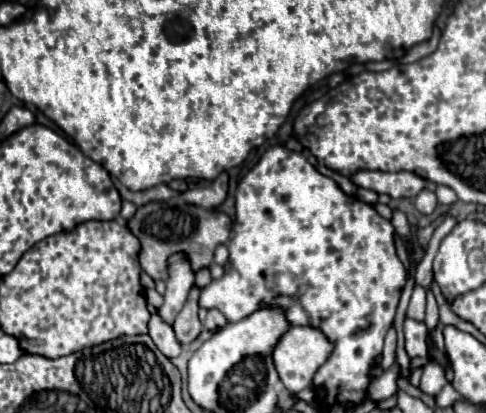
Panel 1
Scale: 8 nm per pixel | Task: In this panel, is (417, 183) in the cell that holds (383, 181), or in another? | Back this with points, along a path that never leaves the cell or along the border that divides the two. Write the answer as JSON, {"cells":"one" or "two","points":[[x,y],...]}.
{"cells":"one","points":[[390,182]]}

